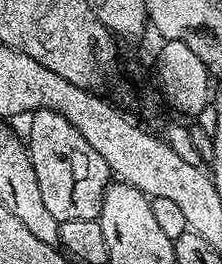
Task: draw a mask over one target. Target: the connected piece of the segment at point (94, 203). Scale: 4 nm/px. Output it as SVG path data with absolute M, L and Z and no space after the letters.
M37 109L30 114L31 126L25 132L27 153L31 156L33 171L37 171L37 183L41 187L41 195L45 208L53 214L53 219L68 221L69 219L97 219L101 215L101 207L105 199L105 191L113 174L110 167L89 147L85 135L65 117L53 109Z

